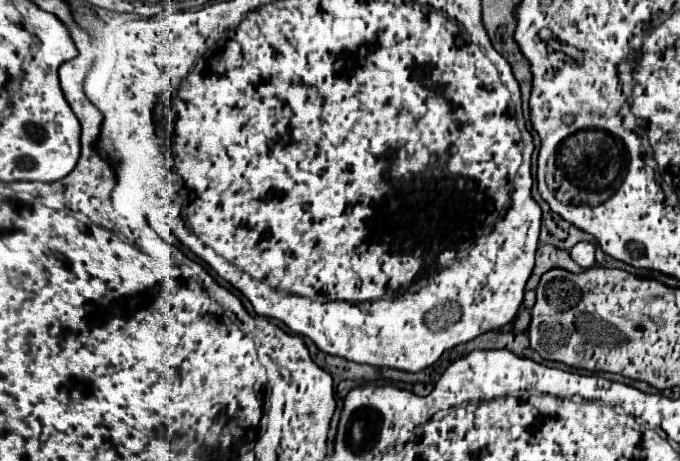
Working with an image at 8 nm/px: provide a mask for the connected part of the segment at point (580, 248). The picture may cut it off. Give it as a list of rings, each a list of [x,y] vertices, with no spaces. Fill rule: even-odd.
[[[579,242],[569,250],[569,254],[581,268],[591,268],[595,264],[595,244],[591,242]]]

